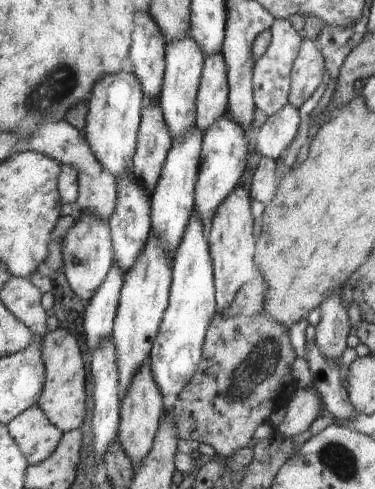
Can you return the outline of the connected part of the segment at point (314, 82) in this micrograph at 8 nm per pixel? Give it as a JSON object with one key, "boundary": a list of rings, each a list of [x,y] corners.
{"boundary":[[[302,36],[301,45],[294,59],[290,73],[289,103],[299,109],[324,78],[325,60],[315,40],[306,39]]]}

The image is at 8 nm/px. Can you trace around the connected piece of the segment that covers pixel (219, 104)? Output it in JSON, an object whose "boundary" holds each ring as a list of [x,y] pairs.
{"boundary":[[[221,54],[208,55],[199,90],[198,113],[195,126],[201,131],[211,128],[216,120],[224,116],[228,96],[227,64]]]}

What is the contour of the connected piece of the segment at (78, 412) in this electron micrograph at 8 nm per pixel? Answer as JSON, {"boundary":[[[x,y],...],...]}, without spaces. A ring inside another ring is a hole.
{"boundary":[[[55,326],[52,332],[42,337],[44,360],[48,360],[48,388],[44,400],[37,404],[53,425],[64,432],[80,429],[86,420],[86,370],[78,348],[78,341],[68,329]]]}

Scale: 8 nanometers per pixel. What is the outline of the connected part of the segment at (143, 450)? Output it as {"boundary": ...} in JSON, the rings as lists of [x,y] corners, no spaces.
{"boundary":[[[146,360],[140,367],[140,376],[136,376],[136,384],[132,384],[132,392],[128,392],[128,396],[121,397],[122,408],[118,439],[129,456],[133,468],[137,469],[143,463],[142,460],[147,458],[147,454],[152,448],[157,428],[161,422],[160,416],[164,414],[159,385],[156,384],[149,360]]]}

